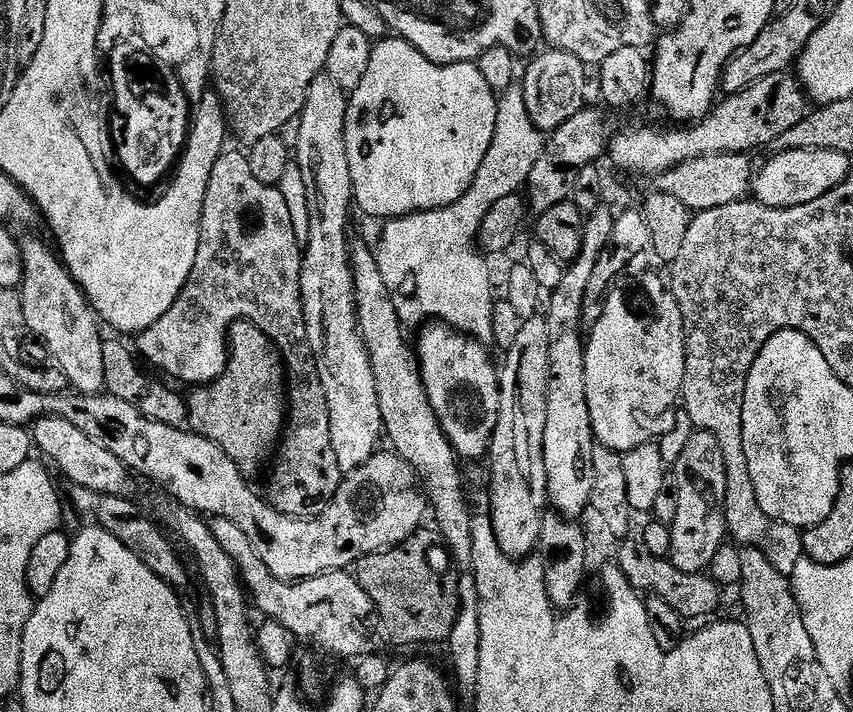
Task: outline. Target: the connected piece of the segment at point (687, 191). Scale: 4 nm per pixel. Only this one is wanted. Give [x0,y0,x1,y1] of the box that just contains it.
[658,153,754,214]

